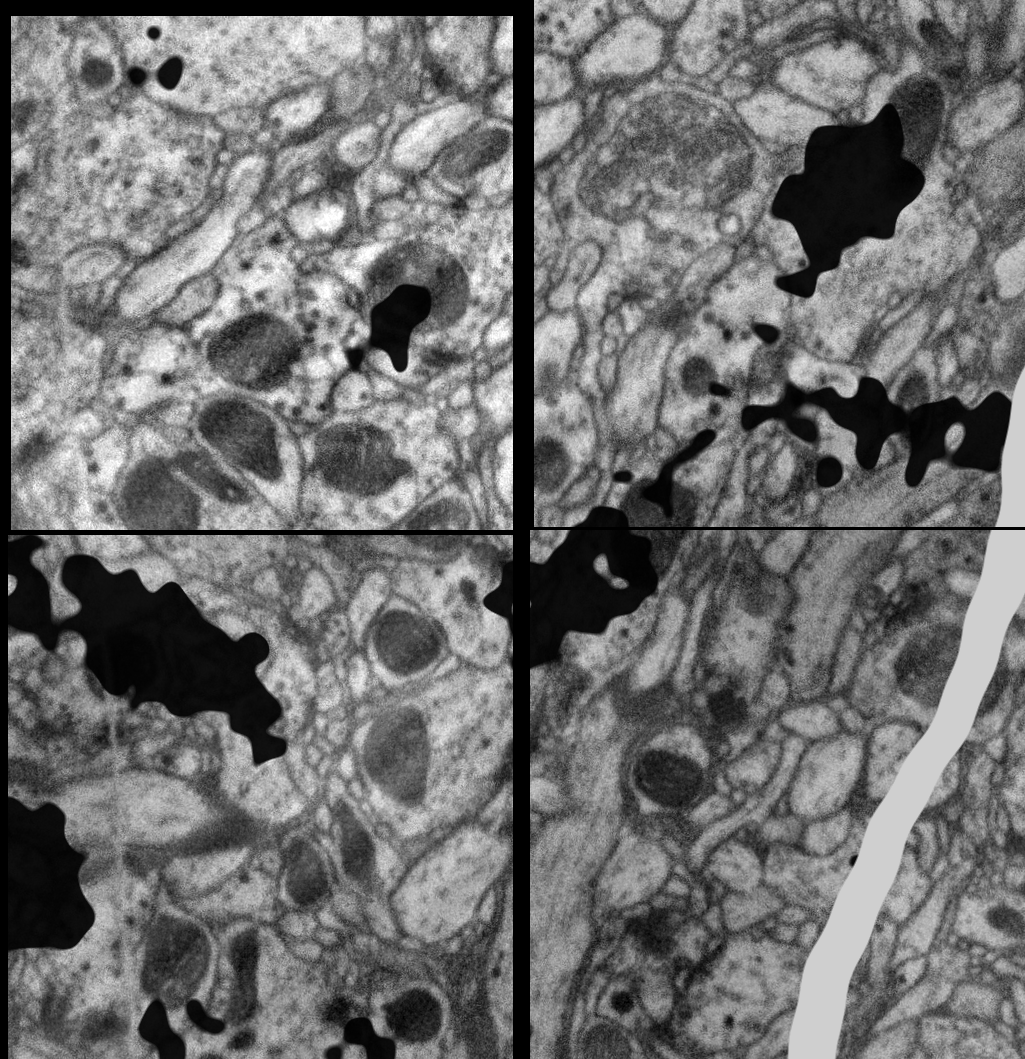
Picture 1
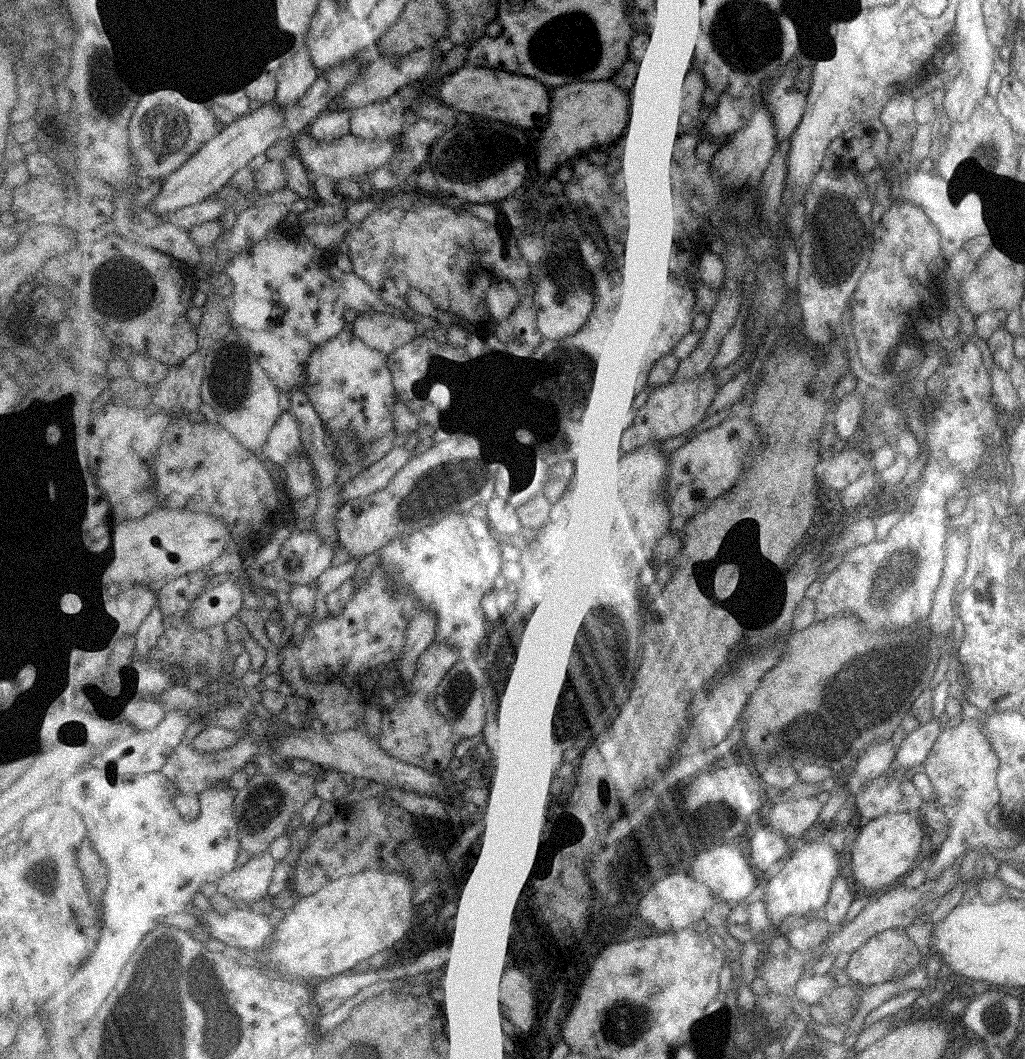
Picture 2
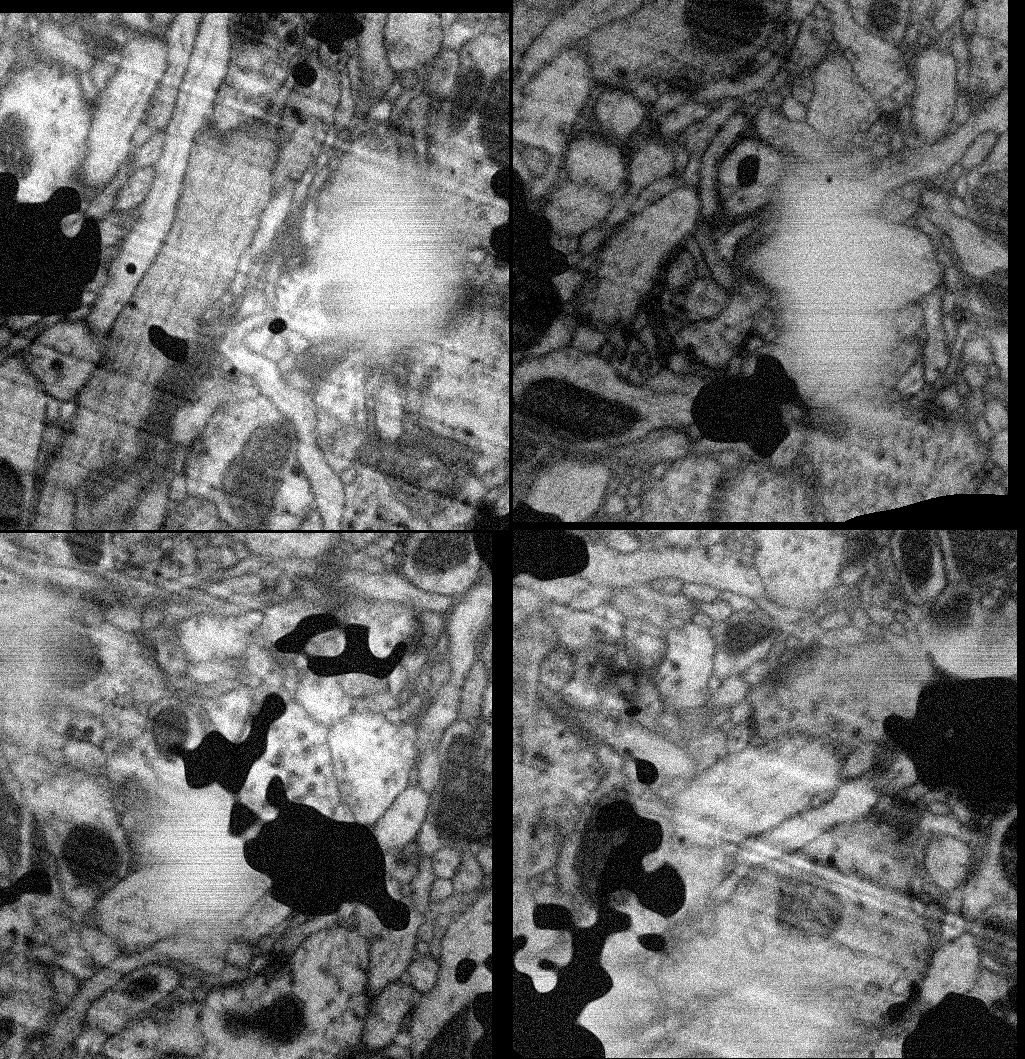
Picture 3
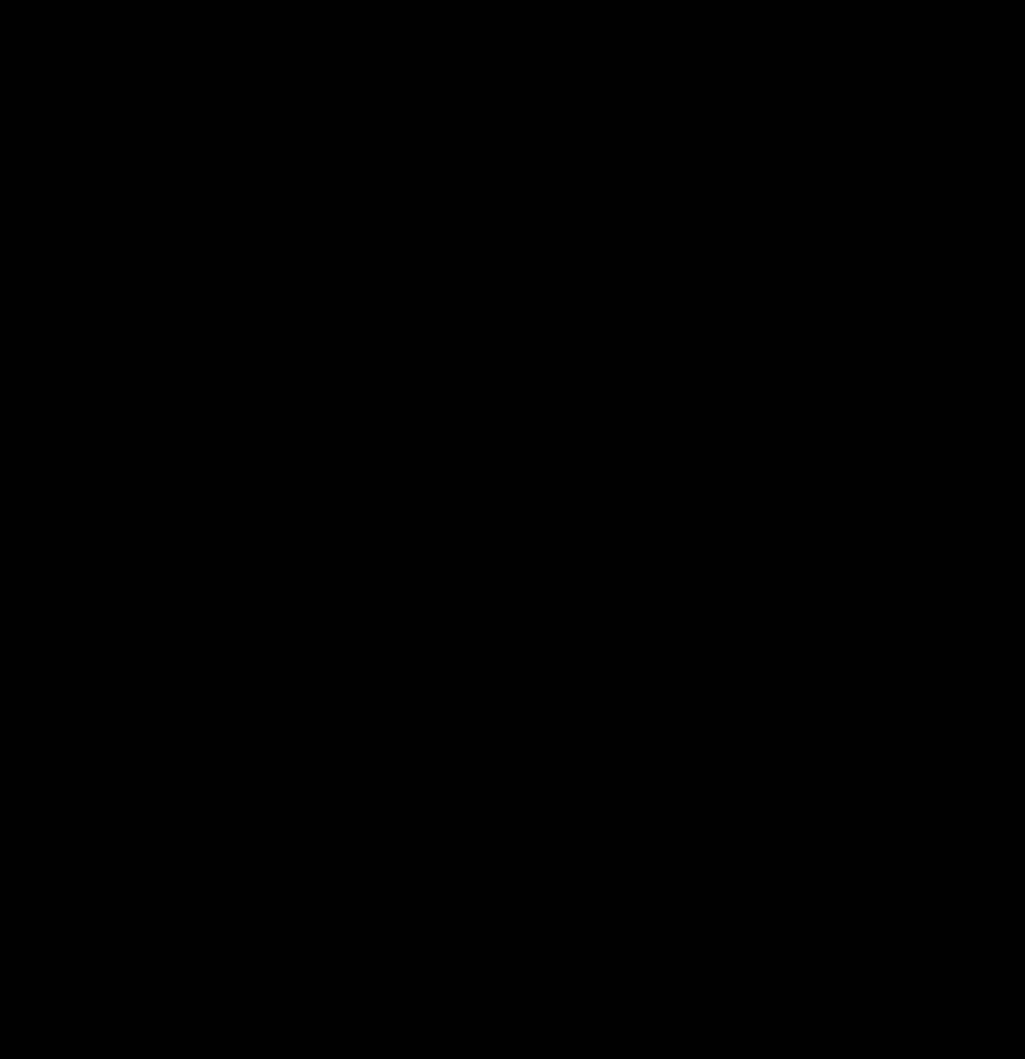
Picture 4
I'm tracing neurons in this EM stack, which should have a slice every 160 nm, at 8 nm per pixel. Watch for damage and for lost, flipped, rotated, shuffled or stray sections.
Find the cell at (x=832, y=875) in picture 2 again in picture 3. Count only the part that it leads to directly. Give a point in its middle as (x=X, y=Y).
(x=626, y=271)

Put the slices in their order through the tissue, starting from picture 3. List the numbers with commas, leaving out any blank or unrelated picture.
3, 2, 1

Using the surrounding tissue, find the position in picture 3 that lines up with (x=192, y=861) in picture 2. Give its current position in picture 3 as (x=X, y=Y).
(x=655, y=701)

